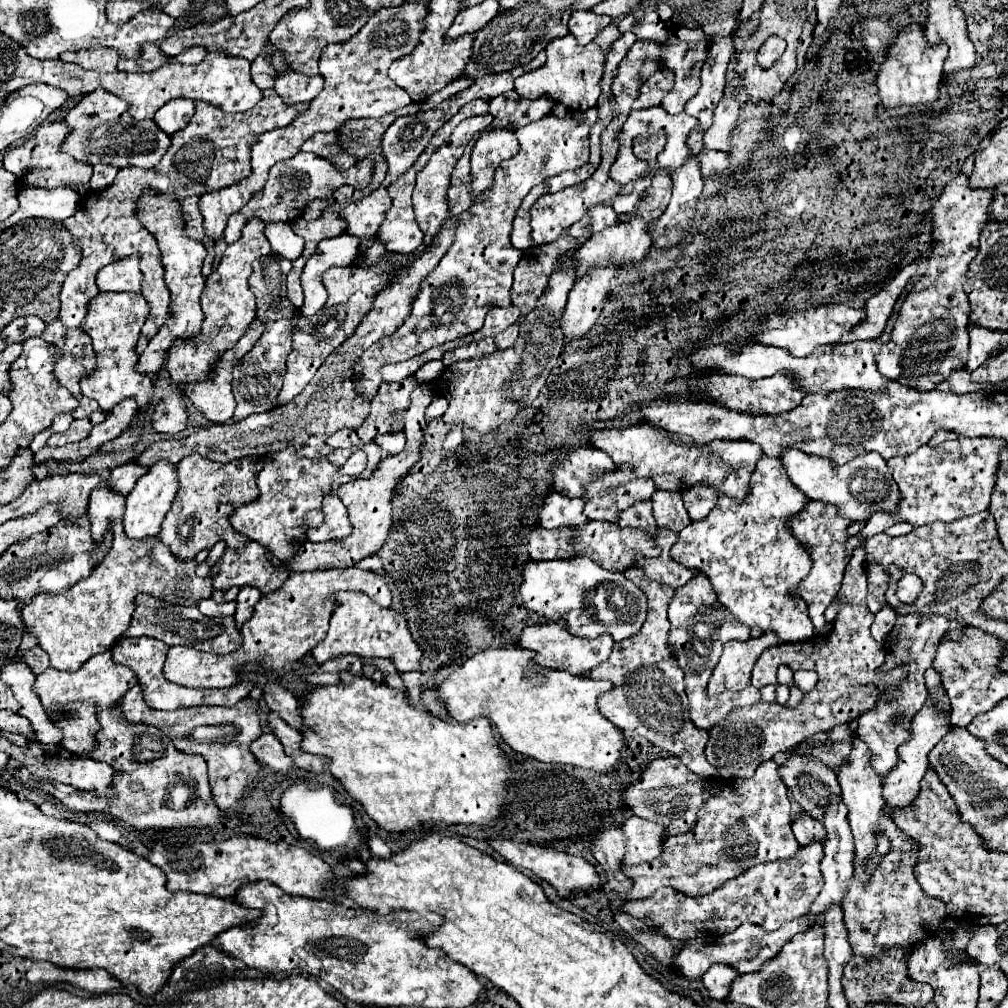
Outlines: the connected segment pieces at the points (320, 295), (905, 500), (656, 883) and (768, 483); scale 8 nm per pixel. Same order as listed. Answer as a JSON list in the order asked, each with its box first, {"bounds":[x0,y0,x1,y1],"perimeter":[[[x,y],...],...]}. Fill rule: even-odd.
[{"bounds":[300,233,360,317],"perimeter":[[[342,233],[332,239],[324,239],[318,243],[316,253],[306,261],[302,271],[302,289],[304,289],[304,305],[300,313],[304,317],[314,315],[326,303],[326,289],[322,287],[322,275],[330,267],[346,267],[356,259],[360,239],[348,233]]]},{"bounds":[848,435,1006,553],"perimeter":[[[960,435],[958,439],[944,441],[936,447],[922,445],[910,455],[888,459],[888,467],[900,489],[900,503],[896,513],[876,511],[864,529],[848,539],[848,553],[854,551],[862,537],[882,533],[886,527],[900,521],[910,523],[912,527],[920,527],[934,521],[952,523],[962,517],[986,511],[994,489],[994,471],[998,471],[998,451],[1002,451],[1002,447],[1006,447],[1004,439],[970,439]]]},{"bounds":[622,761,800,899],"perimeter":[[[774,761],[762,763],[754,779],[730,779],[718,795],[710,797],[698,813],[694,831],[662,841],[662,853],[650,863],[624,865],[622,873],[632,881],[628,899],[644,899],[662,887],[698,897],[718,889],[724,881],[768,861],[794,855],[800,849],[792,832],[791,803],[787,787]],[[754,789],[754,799],[752,799]]]},{"bounds":[670,457,814,643],"perimeter":[[[762,457],[756,463],[756,469],[750,479],[750,493],[742,503],[736,503],[732,497],[720,495],[716,507],[710,511],[710,515],[702,521],[692,521],[688,527],[684,527],[678,533],[678,541],[670,549],[670,557],[678,563],[682,563],[688,569],[704,571],[704,575],[710,579],[712,589],[718,597],[718,601],[742,623],[748,627],[760,627],[764,631],[774,631],[782,643],[794,643],[794,641],[806,641],[812,637],[814,627],[808,617],[808,607],[802,603],[802,599],[792,597],[788,591],[792,587],[798,587],[798,583],[808,575],[810,571],[810,555],[802,545],[790,535],[788,519],[798,515],[806,507],[808,499],[802,495],[790,479],[786,479],[786,471],[782,471],[782,463],[778,463],[778,457]]]}]

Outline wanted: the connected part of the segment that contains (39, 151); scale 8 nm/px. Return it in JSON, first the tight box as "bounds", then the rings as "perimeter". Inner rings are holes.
{"bounds":[4,121,92,189],"perimeter":[[[54,121],[48,125],[40,125],[32,139],[28,139],[20,147],[12,147],[4,155],[4,169],[14,173],[18,181],[26,185],[38,185],[44,189],[72,187],[72,183],[88,183],[92,177],[92,165],[84,161],[76,161],[74,157],[60,151],[60,145],[70,135],[70,127],[64,121]]]}

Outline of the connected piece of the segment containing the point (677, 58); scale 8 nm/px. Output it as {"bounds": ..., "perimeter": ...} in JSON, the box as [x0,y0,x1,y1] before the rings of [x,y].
{"bounds":[662,43,708,115],"perimeter":[[[676,43],[672,47],[662,47],[662,63],[676,73],[676,83],[672,91],[662,99],[662,107],[670,115],[678,115],[684,109],[684,103],[692,99],[700,87],[700,69],[708,57],[708,43]]]}

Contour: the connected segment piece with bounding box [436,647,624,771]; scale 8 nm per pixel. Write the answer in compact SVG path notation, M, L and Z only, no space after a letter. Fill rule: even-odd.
M520 647L478 651L436 687L438 699L458 723L474 717L490 719L516 753L536 761L572 763L594 771L614 769L624 735L596 707L598 695L610 691L610 683L538 667L530 655Z

